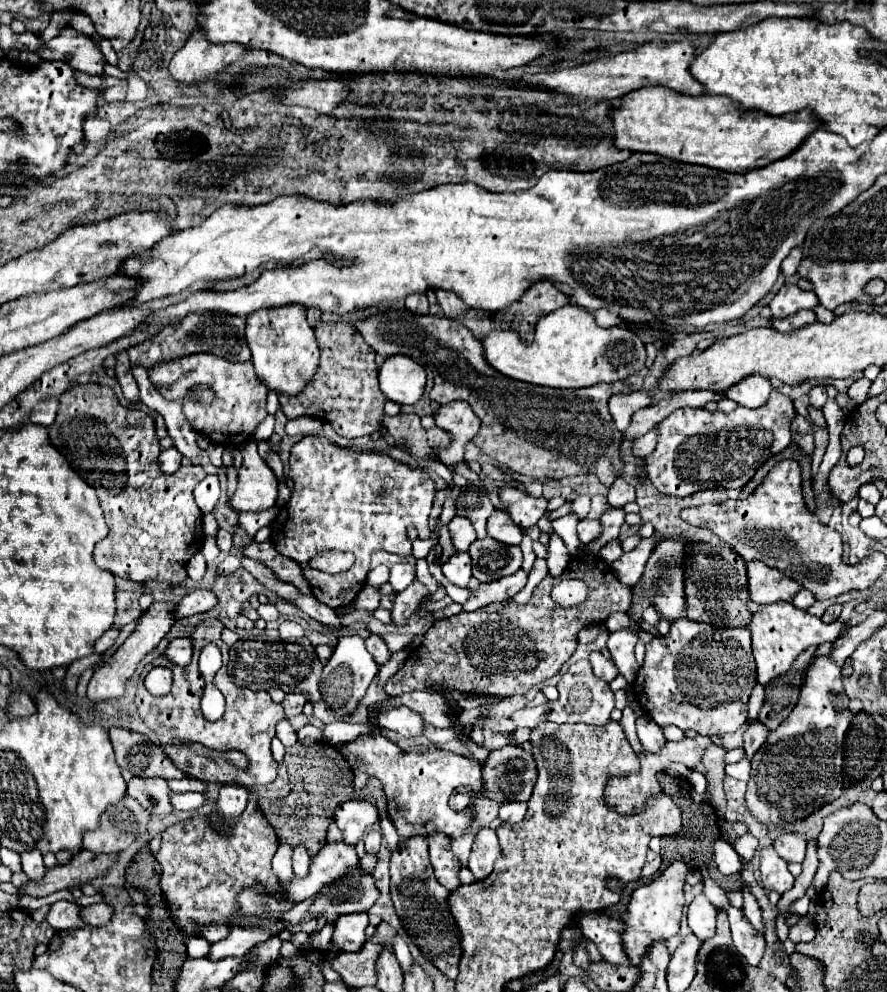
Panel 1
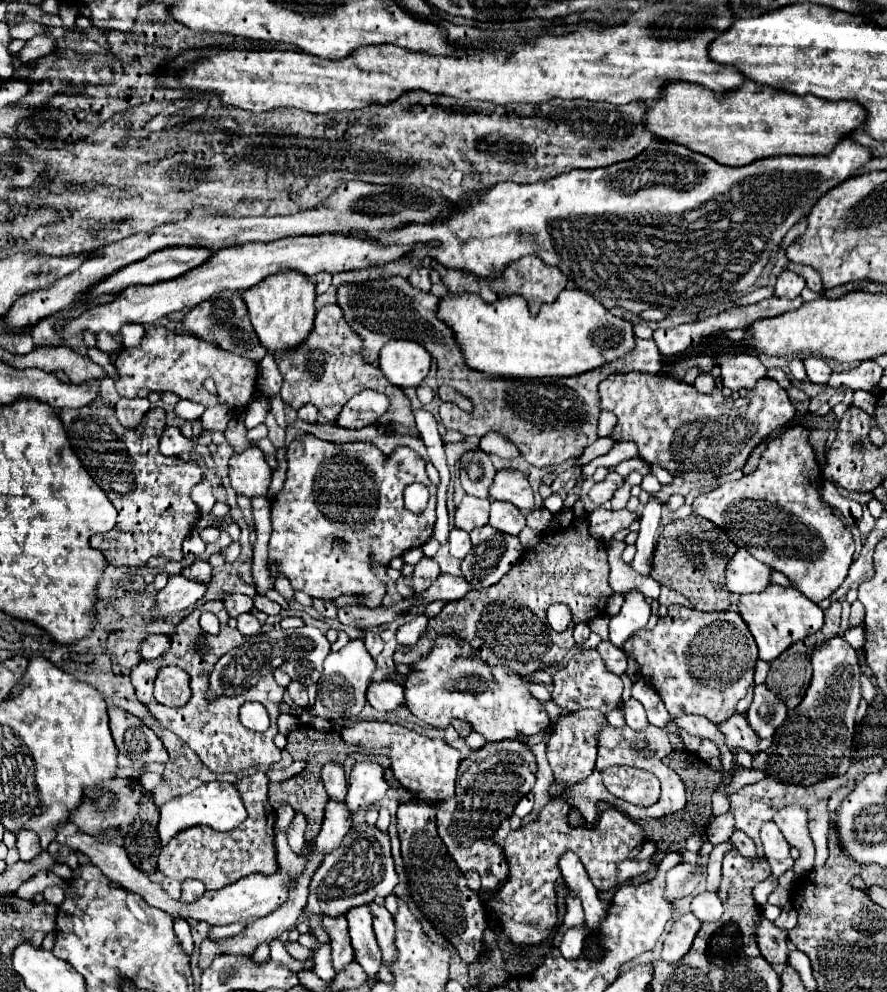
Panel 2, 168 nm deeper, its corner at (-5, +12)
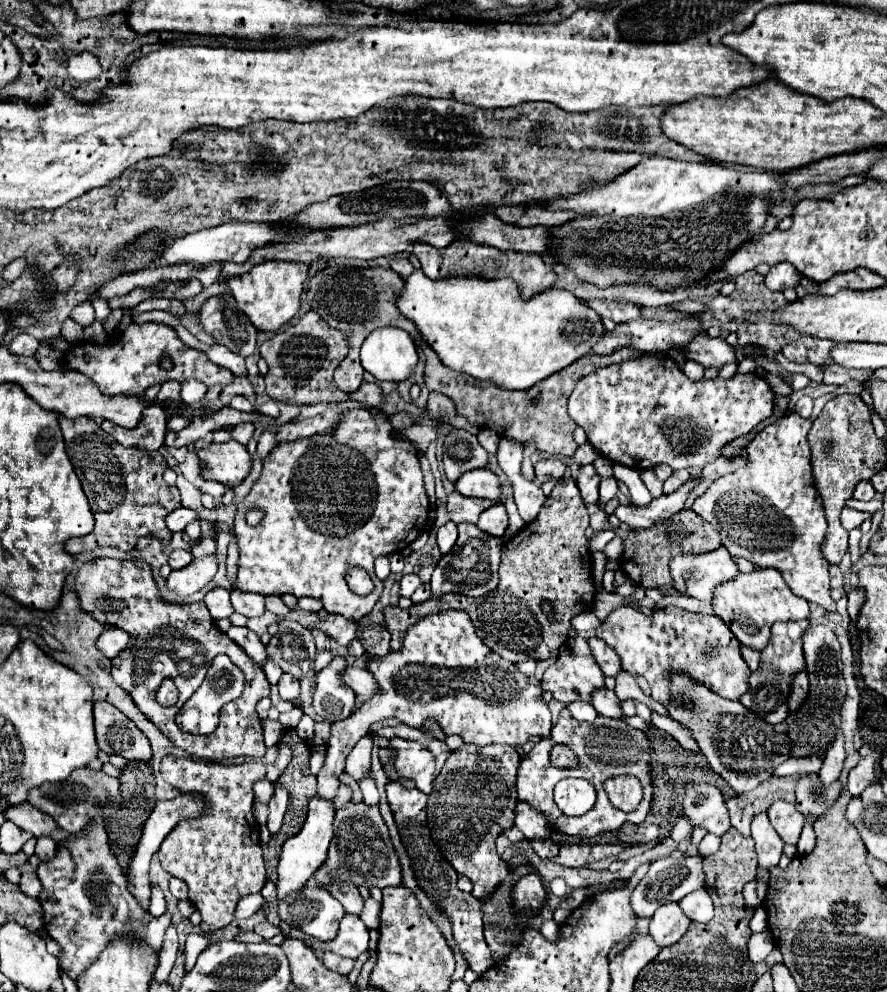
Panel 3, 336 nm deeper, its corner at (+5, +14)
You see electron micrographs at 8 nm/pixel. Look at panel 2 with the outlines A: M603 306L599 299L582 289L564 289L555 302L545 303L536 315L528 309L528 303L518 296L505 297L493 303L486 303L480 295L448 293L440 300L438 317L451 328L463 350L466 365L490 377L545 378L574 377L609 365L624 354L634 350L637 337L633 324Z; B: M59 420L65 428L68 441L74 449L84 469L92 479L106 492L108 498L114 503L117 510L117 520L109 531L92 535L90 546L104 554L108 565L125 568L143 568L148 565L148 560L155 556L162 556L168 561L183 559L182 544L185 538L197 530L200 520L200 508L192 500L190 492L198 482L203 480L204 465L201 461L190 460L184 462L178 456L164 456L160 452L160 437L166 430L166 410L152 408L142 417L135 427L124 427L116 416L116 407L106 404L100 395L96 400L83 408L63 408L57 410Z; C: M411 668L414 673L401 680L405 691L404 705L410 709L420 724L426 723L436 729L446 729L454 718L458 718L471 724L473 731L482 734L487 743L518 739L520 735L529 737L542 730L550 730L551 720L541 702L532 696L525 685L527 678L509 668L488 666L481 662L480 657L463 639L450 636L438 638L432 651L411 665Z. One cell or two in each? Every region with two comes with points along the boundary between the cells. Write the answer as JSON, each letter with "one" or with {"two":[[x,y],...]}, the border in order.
{"A":"one","B":"one","C":"one"}

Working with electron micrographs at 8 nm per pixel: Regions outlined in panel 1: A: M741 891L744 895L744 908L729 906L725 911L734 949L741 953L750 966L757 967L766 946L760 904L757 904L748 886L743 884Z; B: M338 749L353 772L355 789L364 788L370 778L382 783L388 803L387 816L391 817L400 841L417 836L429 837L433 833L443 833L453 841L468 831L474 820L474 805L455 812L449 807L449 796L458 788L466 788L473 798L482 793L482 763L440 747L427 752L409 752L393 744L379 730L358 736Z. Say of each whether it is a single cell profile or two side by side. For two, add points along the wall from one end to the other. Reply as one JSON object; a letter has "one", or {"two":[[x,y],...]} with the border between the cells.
{"A":{"two":[[742,909],[746,918],[763,933]]},"B":"one"}

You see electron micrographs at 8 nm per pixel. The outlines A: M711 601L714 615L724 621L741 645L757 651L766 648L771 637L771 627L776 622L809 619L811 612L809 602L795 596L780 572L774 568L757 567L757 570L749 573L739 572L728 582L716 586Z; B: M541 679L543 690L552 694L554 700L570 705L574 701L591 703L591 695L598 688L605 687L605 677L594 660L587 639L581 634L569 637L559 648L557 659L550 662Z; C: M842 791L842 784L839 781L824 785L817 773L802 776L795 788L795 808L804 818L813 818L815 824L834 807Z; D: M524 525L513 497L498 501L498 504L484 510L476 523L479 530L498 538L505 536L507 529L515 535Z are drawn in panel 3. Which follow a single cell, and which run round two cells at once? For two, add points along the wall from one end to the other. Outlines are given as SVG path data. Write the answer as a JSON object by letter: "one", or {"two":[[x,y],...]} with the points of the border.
{"A":"one","B":"one","C":"one","D":{"two":[[503,501],[507,515],[509,528]]}}

